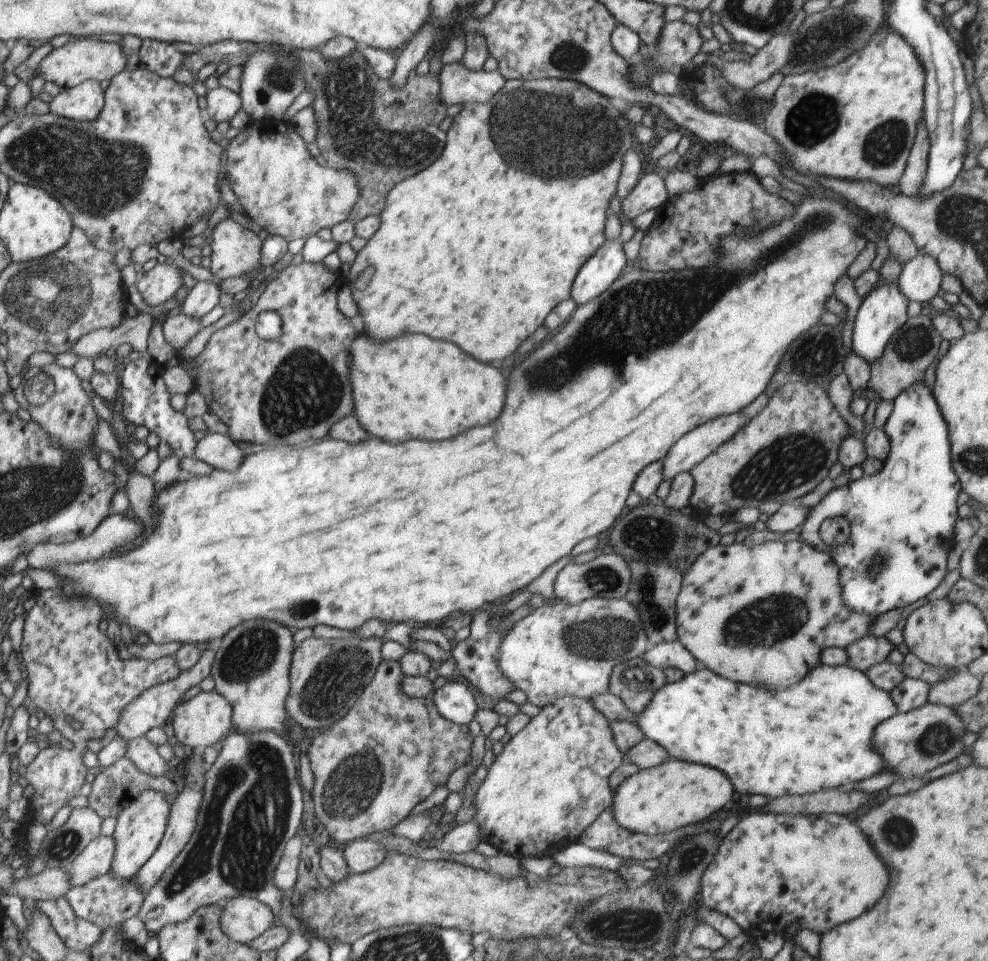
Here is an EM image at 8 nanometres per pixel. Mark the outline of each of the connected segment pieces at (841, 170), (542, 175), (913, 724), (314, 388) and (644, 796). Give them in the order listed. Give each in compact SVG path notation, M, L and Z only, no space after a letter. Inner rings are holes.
M884 26L871 36L861 51L838 66L785 76L773 95L762 128L781 144L781 151L789 158L790 166L800 174L814 178L824 175L849 181L874 181L893 188L905 171L918 123L923 120L925 76L925 68L912 46L898 32Z
M508 79L505 80L504 86L498 90L488 102L485 103L474 103L474 104L465 104L461 112L453 117L453 122L449 131L447 132L446 146L441 152L442 156L430 166L426 168L424 172L420 172L420 176L412 176L412 178L407 178L402 182L399 182L397 185L394 185L394 188L389 190L387 196L384 210L380 214L380 228L374 233L372 238L367 240L367 244L357 252L357 257L353 262L350 273L348 274L348 282L350 282L349 287L353 294L353 298L358 304L359 313L364 318L364 330L368 332L368 336L374 336L376 340L388 340L388 338L394 338L394 336L400 336L404 332L422 332L430 338L442 338L442 340L448 340L456 346L460 346L466 354L474 356L476 360L482 360L482 362L500 362L508 356L512 356L516 352L516 348L538 328L542 326L544 318L548 316L548 312L560 304L562 300L568 300L570 298L571 286L577 272L583 267L583 264L605 243L604 235L604 224L606 224L606 214L608 214L608 205L610 200L615 195L617 191L617 184L621 175L621 168L623 167L623 162L625 159L625 154L632 148L632 142L634 142L634 127L636 126L635 122L632 122L630 119L627 119L623 112L620 111L617 107L613 106L610 103L610 98L606 95L602 95L599 92L596 92L594 89L588 88L585 84L582 84L578 81L573 81L570 79L532 79L532 80L522 80L522 79Z
M927 702L916 710L898 712L878 724L873 732L873 745L885 760L884 770L894 771L900 780L921 777L956 758L964 750L962 738L966 732L961 716L953 707Z
M301 262L296 265L288 265L283 271L271 280L265 290L260 291L254 300L252 300L252 308L245 312L238 320L214 331L209 338L205 350L195 358L195 366L193 367L194 388L204 395L207 407L214 412L216 416L226 425L227 435L236 442L250 442L254 444L267 444L269 447L277 447L280 445L290 445L292 447L313 444L328 436L329 430L344 416L348 416L352 412L353 396L351 393L351 380L348 378L350 370L348 370L348 346L352 344L352 340L356 338L356 332L347 319L340 313L336 303L338 298L338 280L336 280L338 272L329 269L324 263ZM263 312L277 312L282 319L282 334L274 340L264 340L258 336L256 332L256 319Z
M670 758L658 766L640 769L613 791L613 815L620 826L633 833L674 832L721 811L734 796L734 789L720 770Z

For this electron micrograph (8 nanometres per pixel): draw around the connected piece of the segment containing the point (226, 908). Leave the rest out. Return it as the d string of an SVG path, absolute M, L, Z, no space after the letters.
M238 897L222 906L221 929L237 943L250 945L274 926L269 906L252 897Z

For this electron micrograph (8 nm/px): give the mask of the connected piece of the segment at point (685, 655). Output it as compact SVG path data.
M678 639L651 645L642 657L652 666L663 670L670 667L680 669L685 675L696 672L700 666L694 656L682 646Z

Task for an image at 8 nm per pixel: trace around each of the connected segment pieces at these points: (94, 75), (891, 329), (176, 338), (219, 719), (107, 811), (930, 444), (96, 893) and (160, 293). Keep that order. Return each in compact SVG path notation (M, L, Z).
M73 38L60 48L53 48L39 63L36 73L45 81L54 82L60 88L76 87L85 80L92 79L98 82L112 80L126 70L127 56L123 53L122 43L109 43L99 38Z
M880 282L862 300L854 322L852 351L860 359L868 363L869 366L882 359L882 355L893 338L893 334L897 330L900 330L909 318L908 310L906 309L907 303L908 301L902 294L897 283L887 286L885 282Z
M180 312L167 316L162 325L166 342L178 352L183 351L184 346L201 328L198 318L190 318Z
M215 690L201 691L188 702L178 704L173 713L174 718L171 722L172 725L170 725L170 728L172 728L170 732L176 736L178 742L187 751L200 751L207 746L212 746L224 740L233 729L233 722L231 721L233 710L231 704L226 700L225 696L222 696L221 693Z
M122 757L115 764L106 768L104 772L97 775L93 784L89 786L87 792L88 802L89 806L103 819L107 816L117 818L126 806L129 806L134 799L137 799L138 795L150 789L163 792L170 801L176 798L176 788L170 782L168 775L164 777L151 777L150 775L144 774L133 761Z
M918 381L908 385L894 401L894 407L885 425L882 426L889 438L891 449L888 458L882 462L883 469L875 475L866 475L857 481L851 481L848 486L832 489L815 507L811 508L809 517L802 525L800 541L811 544L819 551L826 551L833 558L839 568L839 579L843 588L842 598L848 608L859 613L869 615L881 615L897 607L904 607L920 598L930 594L940 584L946 571L948 570L949 551L955 546L954 524L959 518L958 515L958 494L960 494L961 484L954 472L952 459L950 458L950 439L948 425L940 412L938 403L932 389L928 388L924 381Z
M108 872L89 883L79 887L72 887L64 896L70 903L78 918L85 918L96 923L101 929L118 926L132 917L137 917L142 911L146 896L137 881L137 875L132 879L125 879Z
M158 262L150 271L140 274L137 281L137 288L146 304L160 306L168 298L174 296L174 292L183 286L183 276L180 276L181 269L175 264L168 265Z

